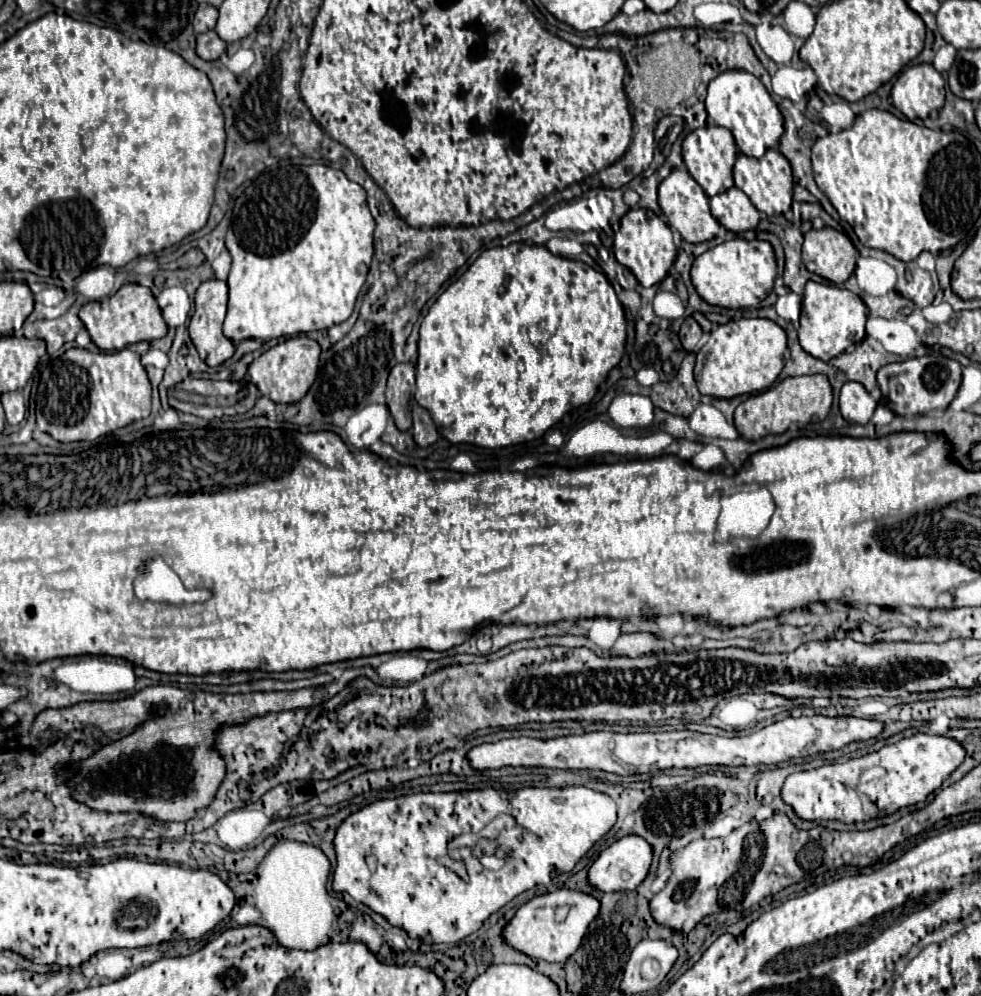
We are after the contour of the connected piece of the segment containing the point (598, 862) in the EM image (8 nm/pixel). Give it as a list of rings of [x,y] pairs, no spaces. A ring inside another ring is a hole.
[[[629,835],[613,845],[609,845],[605,851],[599,853],[599,857],[593,861],[593,865],[587,871],[589,885],[593,885],[601,893],[613,893],[613,891],[633,891],[647,875],[649,865],[653,859],[653,849],[651,845],[641,839],[639,835]]]

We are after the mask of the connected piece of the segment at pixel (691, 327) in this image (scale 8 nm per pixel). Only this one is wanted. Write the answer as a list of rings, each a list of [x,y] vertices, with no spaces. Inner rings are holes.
[[[687,317],[685,323],[681,325],[681,331],[679,331],[679,337],[681,337],[681,343],[687,351],[695,351],[703,339],[703,331],[699,327],[699,323],[693,319],[693,317]]]

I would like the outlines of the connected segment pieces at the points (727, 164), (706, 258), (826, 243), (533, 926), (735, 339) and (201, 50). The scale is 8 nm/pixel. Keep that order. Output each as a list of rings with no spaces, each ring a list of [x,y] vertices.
[[[707,125],[691,131],[683,141],[683,161],[691,177],[703,187],[703,191],[713,197],[733,187],[733,163],[737,159],[737,145],[729,129]]]
[[[737,237],[725,241],[703,255],[699,255],[691,267],[691,281],[699,297],[709,305],[725,309],[757,307],[771,291],[777,277],[777,263],[773,247],[767,241],[747,241]]]
[[[833,227],[811,229],[805,233],[803,263],[811,273],[841,285],[855,271],[855,261],[857,249],[845,233]]]
[[[557,889],[553,893],[533,897],[531,901],[521,905],[513,915],[513,919],[503,927],[501,937],[513,949],[529,957],[543,959],[549,963],[561,963],[577,951],[583,935],[587,933],[589,923],[597,917],[597,913],[599,913],[599,901],[593,899],[591,895],[571,889]]]
[[[739,319],[739,321],[729,321],[725,325],[719,325],[715,331],[711,331],[709,341],[697,351],[697,361],[695,361],[697,387],[699,387],[701,395],[711,395],[711,397],[721,397],[721,399],[759,393],[759,391],[771,387],[773,381],[779,377],[779,373],[783,369],[785,349],[787,349],[787,335],[771,319]]]
[[[215,31],[197,35],[197,55],[201,59],[205,59],[205,61],[219,59],[223,51],[225,51],[225,41]]]

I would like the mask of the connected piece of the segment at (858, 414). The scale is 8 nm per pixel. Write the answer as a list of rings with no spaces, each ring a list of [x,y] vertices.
[[[847,381],[839,395],[839,407],[845,421],[865,425],[873,417],[877,401],[867,393],[867,389],[861,383]]]

